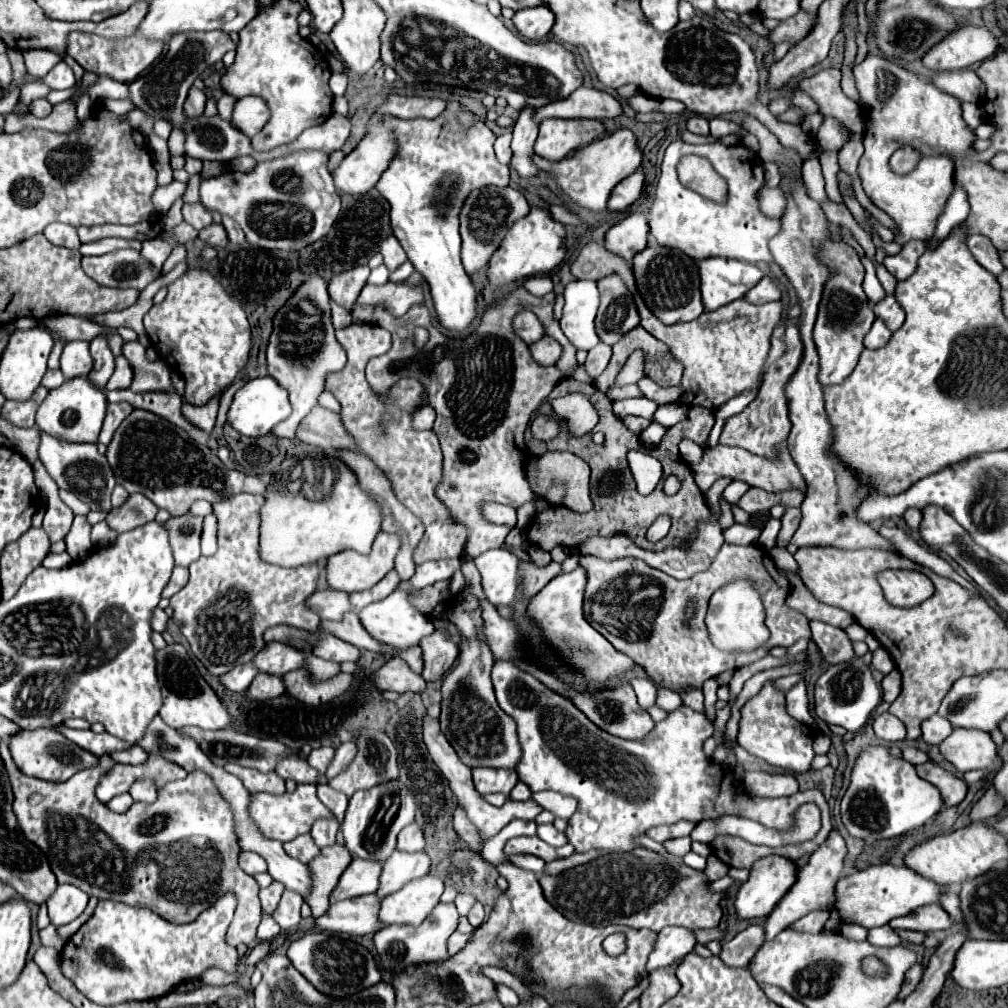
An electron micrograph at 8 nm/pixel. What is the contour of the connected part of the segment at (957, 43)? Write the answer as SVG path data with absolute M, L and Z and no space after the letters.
M964 24L958 32L946 36L924 58L922 64L930 70L962 70L976 62L984 62L996 52L998 40L982 26Z

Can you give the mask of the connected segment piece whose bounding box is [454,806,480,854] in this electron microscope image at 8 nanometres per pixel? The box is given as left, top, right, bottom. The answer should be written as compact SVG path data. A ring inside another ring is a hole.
M462 806L454 810L454 830L472 852L480 854L480 832L474 828L474 824L470 824L470 818L466 816L466 810Z

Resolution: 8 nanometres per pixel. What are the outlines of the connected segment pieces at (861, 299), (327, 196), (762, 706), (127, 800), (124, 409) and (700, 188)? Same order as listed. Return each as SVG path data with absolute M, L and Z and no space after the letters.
M826 240L824 258L830 268L834 268L834 276L826 280L826 288L822 290L822 300L818 306L818 318L814 324L814 342L816 350L820 356L820 384L830 386L830 384L840 384L844 382L854 366L858 364L858 358L864 350L864 336L870 330L874 322L874 312L872 306L862 290L862 280L864 280L864 266L858 260L858 254L852 246L836 240Z
M298 152L286 158L276 158L272 162L262 162L248 174L226 172L216 178L202 178L200 198L208 210L218 210L220 214L228 214L230 218L234 218L244 230L250 244L266 250L302 250L326 236L340 212L340 196L334 188L326 162L328 156L324 152Z
M768 680L762 686L762 690L742 706L740 712L742 712L742 718L740 718L740 730L738 730L738 744L746 752L766 760L772 766L780 766L792 772L810 770L810 762L814 758L814 750L812 750L814 732L806 724L786 714L784 692L778 690L774 682Z
M120 794L120 796L114 796L106 806L108 806L112 812L126 812L132 804L134 804L134 800L132 800L130 794Z
M122 402L122 404L108 404L108 414L106 414L106 420L104 420L104 424L102 424L102 432L100 432L100 438L98 438L98 442L102 442L102 444L108 444L110 440L112 440L112 434L114 434L114 430L120 426L120 422L134 410L130 404L126 404L126 402Z
M684 156L678 162L678 178L686 188L714 202L722 202L722 204L726 202L726 184L722 182L720 176L716 178L716 171L706 158Z

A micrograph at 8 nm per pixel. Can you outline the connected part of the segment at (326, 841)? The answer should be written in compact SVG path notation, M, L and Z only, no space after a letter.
M318 820L318 822L312 826L312 832L310 832L310 834L312 834L316 846L318 846L318 848L324 848L324 846L334 844L336 830L338 830L338 822L336 822L336 820Z

